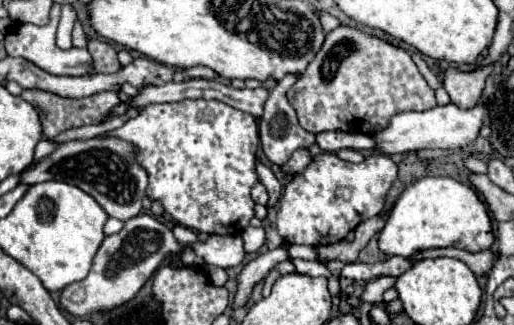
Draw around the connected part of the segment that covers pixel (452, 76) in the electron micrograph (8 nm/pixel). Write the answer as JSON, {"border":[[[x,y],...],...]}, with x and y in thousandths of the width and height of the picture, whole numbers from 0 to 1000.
{"border":[[[961,200],[944,203],[940,215],[924,222],[897,222],[885,209],[874,209],[862,240],[862,265],[877,302],[877,314],[893,332],[920,332],[928,326],[940,271],[944,271],[944,240],[951,234],[961,212]]]}

